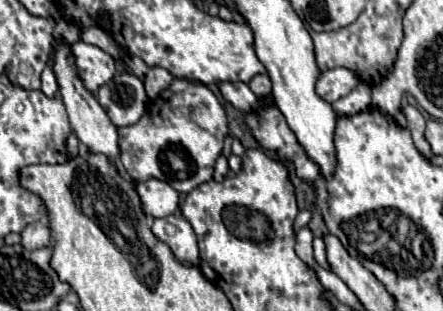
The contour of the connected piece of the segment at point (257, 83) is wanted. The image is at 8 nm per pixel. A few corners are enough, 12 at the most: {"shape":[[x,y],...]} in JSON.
{"shape":[[257,75],[249,83],[257,97],[271,95],[267,75]]}

